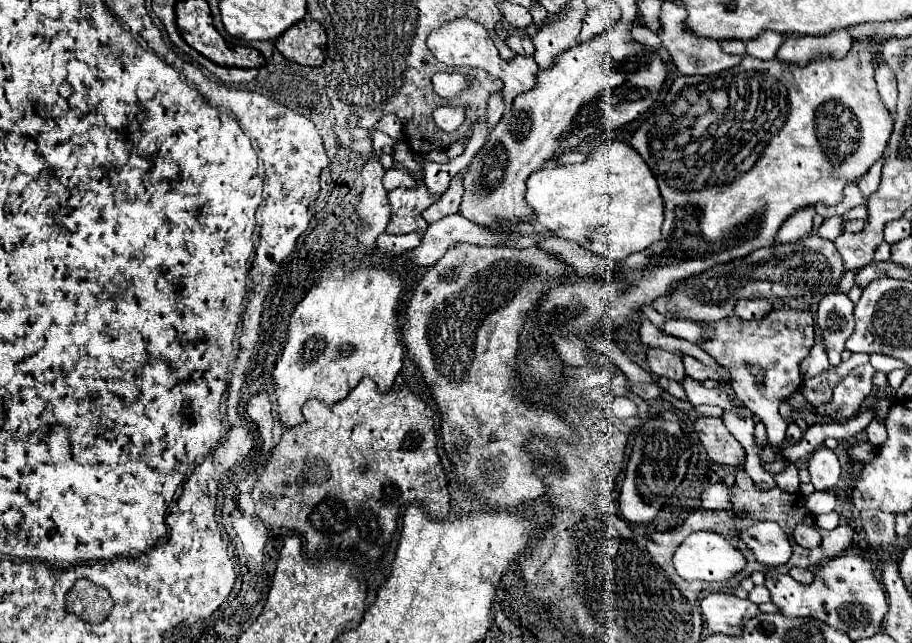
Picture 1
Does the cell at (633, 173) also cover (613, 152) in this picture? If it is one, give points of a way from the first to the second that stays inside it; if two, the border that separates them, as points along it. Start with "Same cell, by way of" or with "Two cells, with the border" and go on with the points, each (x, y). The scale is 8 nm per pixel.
Same cell, by way of (620, 168)

